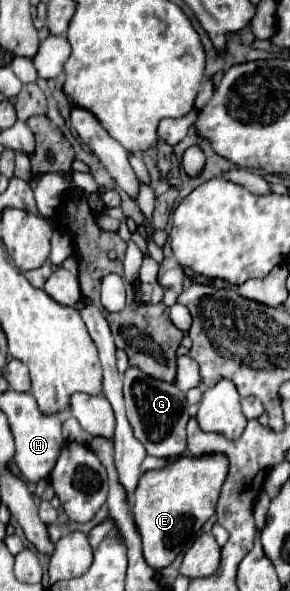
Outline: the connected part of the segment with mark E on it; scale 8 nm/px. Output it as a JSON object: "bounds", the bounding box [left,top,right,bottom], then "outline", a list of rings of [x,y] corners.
{"bounds":[131,453,227,571],"outline":[[[211,453],[203,457],[183,455],[165,469],[147,471],[141,475],[131,511],[143,541],[143,557],[151,569],[161,571],[169,567],[177,553],[183,551],[191,537],[195,537],[203,523],[215,513],[227,469],[227,457],[221,453]]]}

